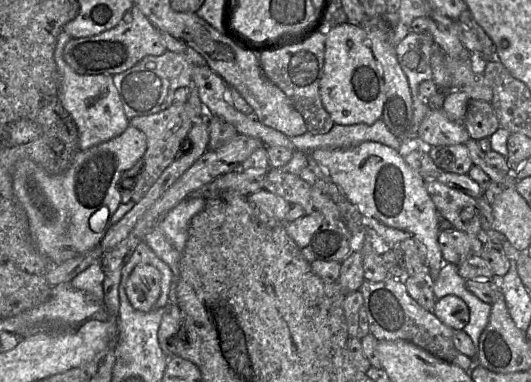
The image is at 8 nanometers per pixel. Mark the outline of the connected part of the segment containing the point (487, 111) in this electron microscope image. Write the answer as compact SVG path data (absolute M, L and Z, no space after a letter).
M476 99L469 100L464 125L474 140L490 137L500 127L491 103Z

